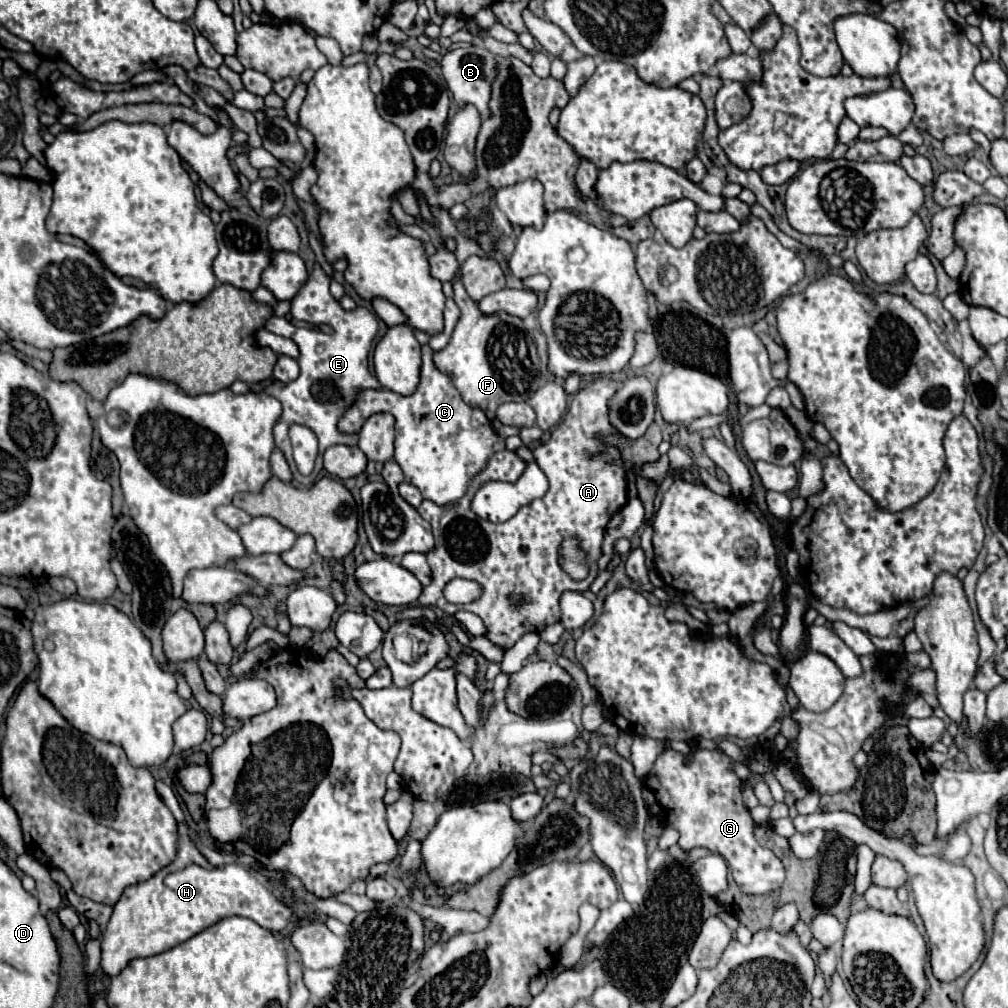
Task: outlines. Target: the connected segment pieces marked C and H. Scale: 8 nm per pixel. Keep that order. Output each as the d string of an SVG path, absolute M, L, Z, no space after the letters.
M429 345L421 347L421 379L417 385L417 391L409 397L397 395L389 389L365 389L357 393L357 399L353 401L353 405L349 407L349 411L345 411L345 415L341 415L337 429L341 433L359 433L365 419L369 419L369 415L375 413L389 413L395 417L395 461L399 463L399 467L403 469L405 481L415 485L423 499L429 499L437 505L449 505L457 499L461 499L469 487L469 481L475 473L479 473L487 459L495 453L505 449L505 439L497 435L497 431L493 431L491 427L491 419L485 415L485 411L481 411L479 407L471 407L467 405L459 391L451 385L449 377L443 375L441 371L437 371L437 367L433 365L433 349Z
M185 821L177 825L177 831L177 859L159 871L165 877L157 881L153 875L143 883L127 887L113 907L107 929L101 933L101 969L109 977L117 975L131 959L163 953L225 917L247 917L269 931L283 931L293 917L293 909L281 903L243 865L212 867L197 849L195 833Z

